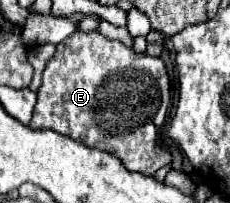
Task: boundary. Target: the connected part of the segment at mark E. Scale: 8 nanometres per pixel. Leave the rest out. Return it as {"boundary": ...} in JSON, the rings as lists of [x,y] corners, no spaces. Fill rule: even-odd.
{"boundary":[[[92,29],[88,33],[74,31],[64,39],[64,43],[56,45],[54,57],[46,63],[44,83],[38,89],[38,101],[30,125],[34,129],[52,129],[56,133],[70,135],[72,139],[88,147],[118,155],[130,171],[154,175],[160,167],[172,161],[170,151],[166,149],[164,139],[160,137],[162,127],[166,123],[168,105],[170,105],[170,77],[160,57],[136,53],[122,41],[104,37],[98,29]]]}

